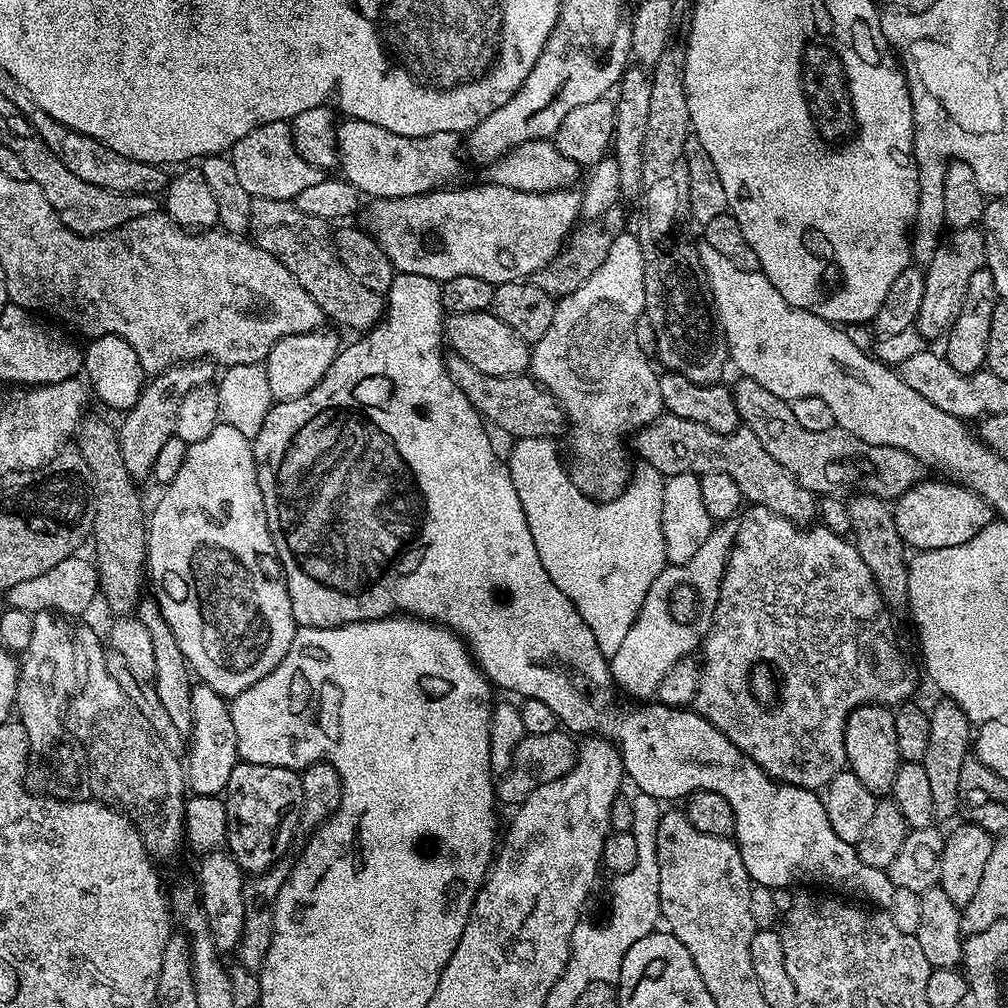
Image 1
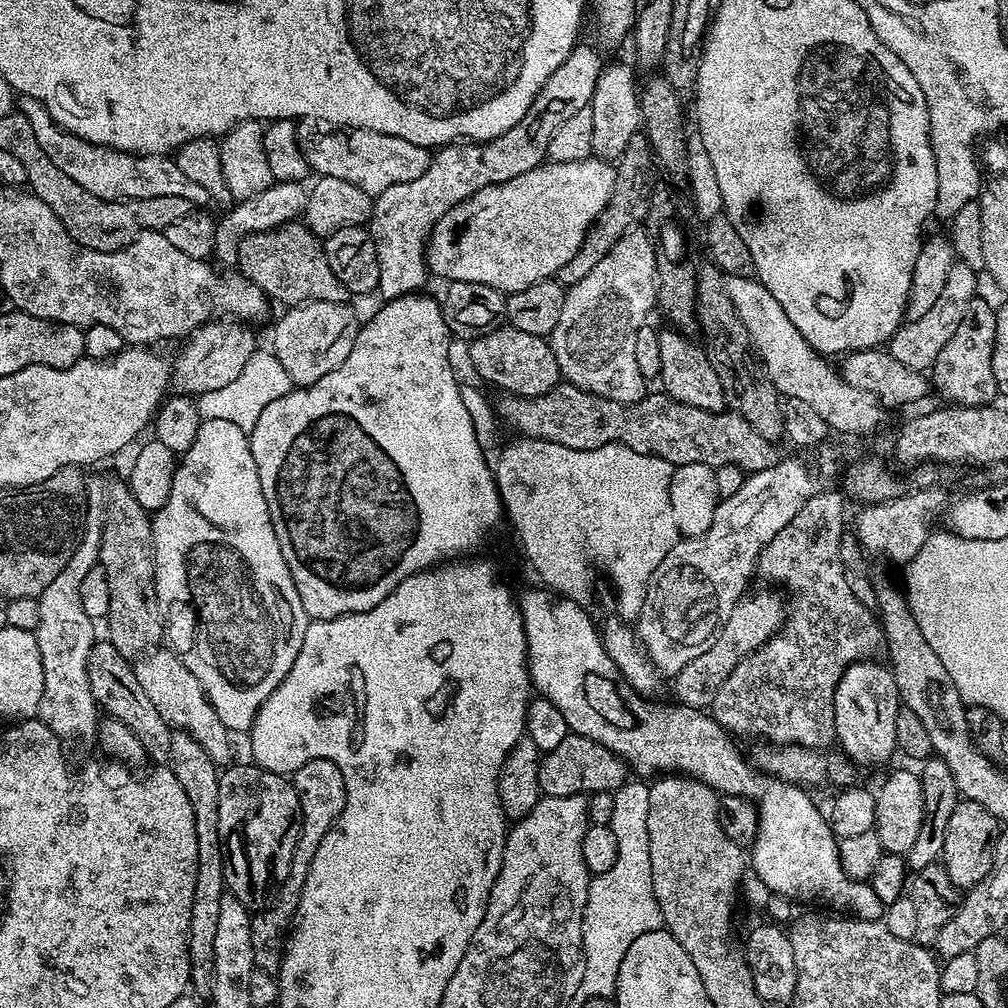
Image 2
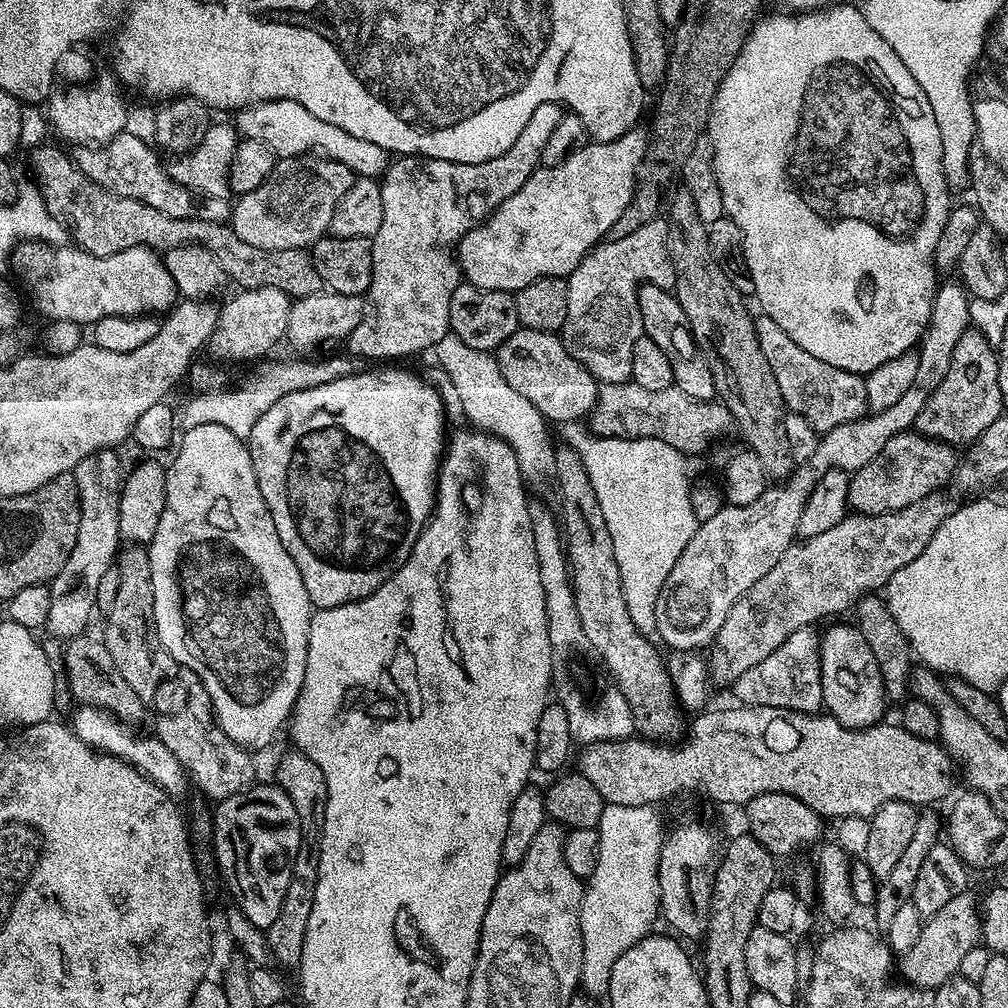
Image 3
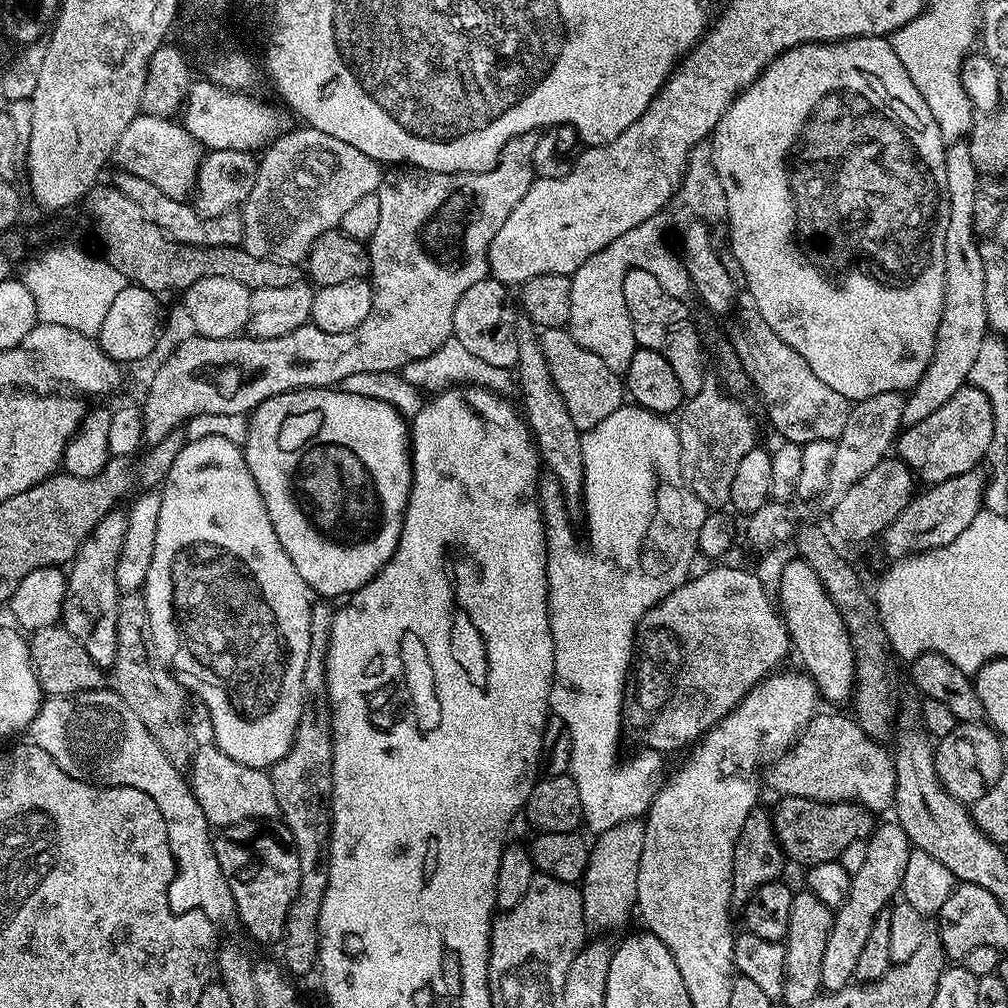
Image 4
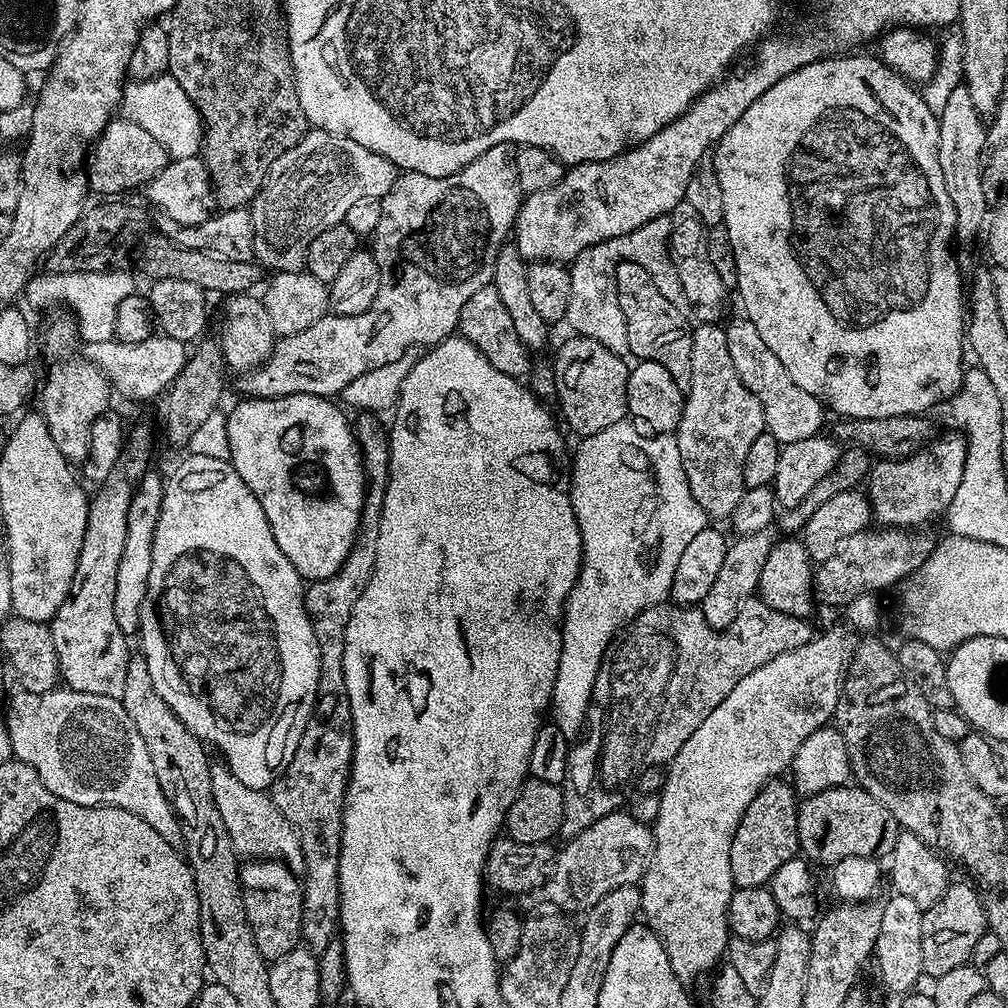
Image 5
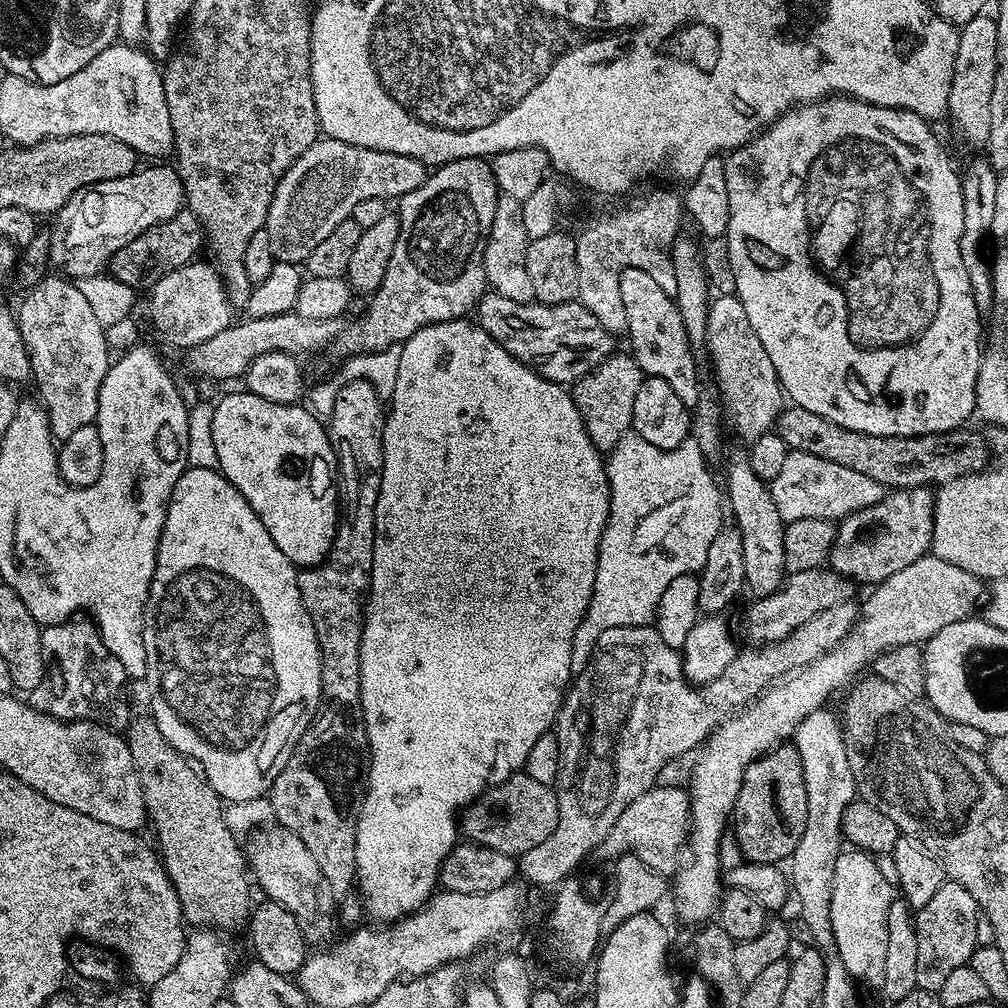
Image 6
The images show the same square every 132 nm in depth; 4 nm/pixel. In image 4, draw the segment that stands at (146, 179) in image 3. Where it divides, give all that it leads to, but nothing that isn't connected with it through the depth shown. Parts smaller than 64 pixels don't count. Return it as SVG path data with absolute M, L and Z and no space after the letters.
M117 171L115 175L114 186L117 190L126 194L126 198L130 198L130 202L134 202L134 206L138 206L138 210L142 210L142 214L147 220L154 222L154 226L161 228L168 239L176 240L179 244L189 244L199 248L241 247L243 218L239 211L233 210L221 216L205 218L196 211L191 203L170 198L170 194L162 194L162 190L158 190L158 186L146 182L143 178L134 178L134 174L121 171Z

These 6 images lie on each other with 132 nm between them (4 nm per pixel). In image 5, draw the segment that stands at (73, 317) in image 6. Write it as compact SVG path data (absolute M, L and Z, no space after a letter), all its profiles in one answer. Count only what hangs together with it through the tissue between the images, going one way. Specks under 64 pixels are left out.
M71 319L68 320L54 321L44 336L45 352L54 355L57 361L49 368L48 377L45 380L43 377L39 385L38 411L46 422L54 446L58 446L65 459L83 462L90 446L90 430L98 414L109 411L108 399L114 396L114 389L98 365L91 364L83 355L71 356L72 347L78 341L78 329Z

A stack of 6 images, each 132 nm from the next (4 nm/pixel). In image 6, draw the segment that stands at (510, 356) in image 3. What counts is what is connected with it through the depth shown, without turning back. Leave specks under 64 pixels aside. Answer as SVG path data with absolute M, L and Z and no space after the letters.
M613 354L606 357L593 372L576 381L571 389L572 397L596 448L611 450L623 436L629 435L634 414L634 397L644 378L644 373L631 354Z

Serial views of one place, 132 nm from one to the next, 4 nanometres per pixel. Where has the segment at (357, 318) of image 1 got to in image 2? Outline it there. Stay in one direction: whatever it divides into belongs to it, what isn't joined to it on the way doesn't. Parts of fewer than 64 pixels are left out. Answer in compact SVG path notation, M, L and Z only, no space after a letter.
M303 222L286 223L266 232L252 232L239 240L237 258L240 274L261 288L269 301L276 303L277 300L278 303L284 304L283 306L295 306L306 304L310 300L343 304L349 299L350 293L346 290L346 286L342 286L338 278L334 278L334 270L330 270L326 262L321 237L314 235Z

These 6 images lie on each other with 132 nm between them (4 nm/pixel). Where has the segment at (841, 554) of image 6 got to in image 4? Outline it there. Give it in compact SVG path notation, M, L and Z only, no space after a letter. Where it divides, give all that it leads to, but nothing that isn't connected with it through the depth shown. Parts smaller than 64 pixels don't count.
M965 386L950 398L950 402L938 406L930 418L907 425L896 437L894 452L906 467L912 469L921 485L931 486L973 471L979 465L976 463L987 457L993 434L994 420L986 394L978 388Z

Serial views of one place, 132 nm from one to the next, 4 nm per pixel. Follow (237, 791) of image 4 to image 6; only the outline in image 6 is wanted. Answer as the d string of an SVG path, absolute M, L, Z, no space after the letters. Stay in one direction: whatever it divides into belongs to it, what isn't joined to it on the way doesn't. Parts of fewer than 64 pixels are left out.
M276 826L273 829L273 832L257 831L251 837L250 872L255 887L259 891L261 888L267 899L286 906L286 910L294 914L309 945L327 945L327 940L338 932L338 898L330 890L330 882L326 882L322 870L318 870L318 862L314 862L310 850L306 850L306 842L302 842L302 838L298 838L298 834L289 828Z

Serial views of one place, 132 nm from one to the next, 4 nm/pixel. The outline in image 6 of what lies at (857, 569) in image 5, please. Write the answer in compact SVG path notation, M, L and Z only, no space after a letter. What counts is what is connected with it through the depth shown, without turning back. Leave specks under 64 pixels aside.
M828 566L793 572L777 592L769 596L757 596L751 601L753 604L744 612L744 628L753 640L753 645L779 644L794 630L798 630L798 626L810 622L814 614L822 614L822 610L830 610L830 606L849 603L853 599L852 588L853 581L833 572Z

